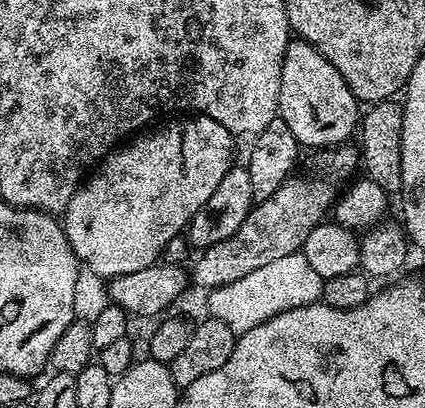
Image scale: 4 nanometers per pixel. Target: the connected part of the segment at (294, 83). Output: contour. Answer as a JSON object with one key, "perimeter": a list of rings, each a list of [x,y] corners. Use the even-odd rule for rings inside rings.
{"perimeter":[[[292,39],[284,51],[284,63],[280,71],[278,117],[288,123],[288,131],[296,135],[299,146],[311,145],[311,150],[317,151],[349,142],[353,133],[355,136],[360,125],[360,102],[340,75],[340,71],[336,71],[336,67],[332,67],[332,63],[328,63],[328,59],[324,59],[324,55],[316,51],[316,47],[312,47],[309,41]]]}

